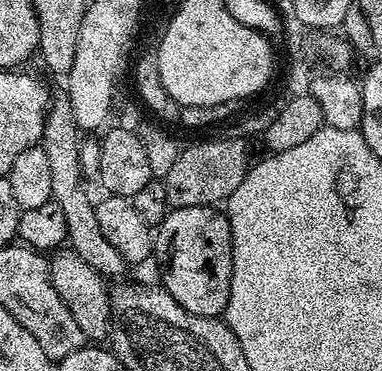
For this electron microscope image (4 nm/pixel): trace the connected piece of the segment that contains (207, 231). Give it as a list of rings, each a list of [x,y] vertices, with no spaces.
[[[176,206],[153,234],[153,258],[163,265],[163,289],[198,318],[219,318],[227,309],[233,276],[231,219],[214,206]]]

